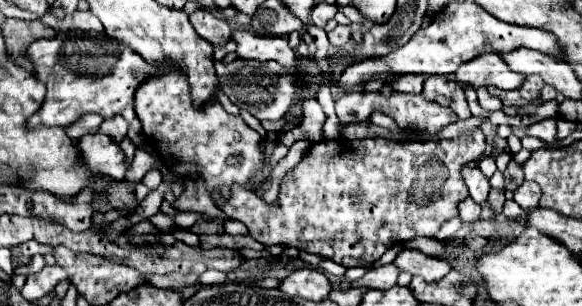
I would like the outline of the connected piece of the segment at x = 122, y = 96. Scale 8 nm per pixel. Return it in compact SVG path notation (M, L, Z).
M57 33L57 39L39 39L29 47L29 59L37 65L37 79L47 85L47 97L33 117L27 119L29 127L37 125L71 125L85 113L99 113L103 119L115 115L125 117L129 123L127 136L139 147L144 144L141 123L133 107L133 95L137 87L157 73L141 55L131 51L117 39L109 39L101 33Z

